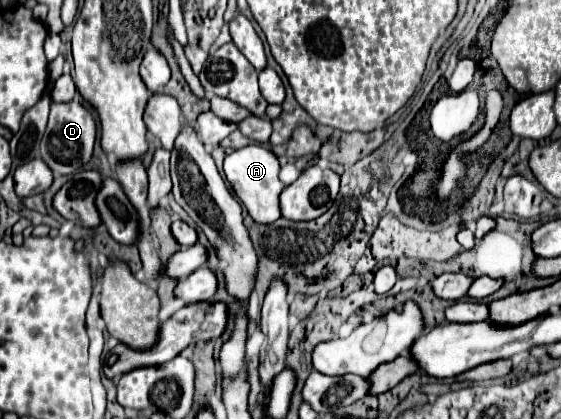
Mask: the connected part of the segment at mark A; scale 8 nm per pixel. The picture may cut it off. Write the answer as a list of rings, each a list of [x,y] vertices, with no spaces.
[[[259,144],[239,148],[225,158],[223,170],[227,174],[227,180],[231,182],[231,188],[235,190],[235,194],[239,196],[239,200],[247,208],[249,216],[257,224],[273,224],[275,220],[281,218],[279,194],[283,190],[283,184],[279,180],[279,160],[271,150],[267,150]]]

